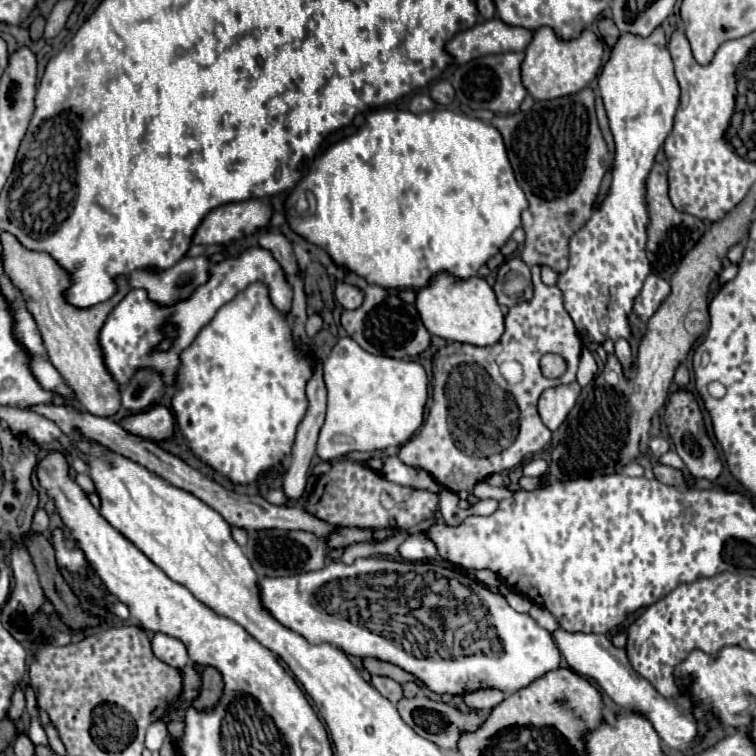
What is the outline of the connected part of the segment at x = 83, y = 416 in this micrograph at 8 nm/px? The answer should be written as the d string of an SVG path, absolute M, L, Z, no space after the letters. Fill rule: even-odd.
M43 405L43 407L31 407L33 411L41 413L43 417L55 421L63 433L71 435L75 431L83 433L85 437L97 441L97 443L103 443L105 447L113 449L115 453L119 455L125 455L137 463L141 463L143 467L147 467L149 471L153 471L155 475L167 479L171 485L179 487L179 489L185 489L189 491L191 495L195 495L197 499L201 499L203 503L207 503L209 507L213 507L215 511L219 511L227 523L231 527L239 527L239 529L247 529L247 531L261 531L261 529L303 529L303 531L311 531L315 533L317 537L321 539L327 539L327 545L329 547L347 547L351 543L361 543L361 541L371 541L371 539L385 539L389 537L393 531L391 529L383 529L383 531L363 531L363 529L333 529L331 525L323 523L321 519L315 519L311 513L303 511L301 507L277 507L277 505L271 505L267 503L261 495L241 495L241 493L235 493L231 489L225 489L223 485L219 485L217 481L205 477L203 473L199 473L197 469L189 467L185 461L181 461L179 457L163 451L161 447L157 447L155 443L151 443L149 439L143 439L139 435L133 435L129 431L125 431L119 423L115 423L113 419L105 419L105 417L95 417L91 413L85 413L85 411L79 411L79 409L73 409L69 405Z

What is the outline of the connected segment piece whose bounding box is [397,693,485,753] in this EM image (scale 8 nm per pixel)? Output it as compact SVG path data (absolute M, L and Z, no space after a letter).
M419 693L411 699L401 699L397 703L397 711L401 713L403 721L423 739L435 743L439 749L447 751L447 753L455 753L457 751L457 743L461 739L463 733L475 733L477 729L483 727L485 715L481 715L479 711L463 711L459 707L455 707L453 703L439 703L439 701L431 701L427 695Z

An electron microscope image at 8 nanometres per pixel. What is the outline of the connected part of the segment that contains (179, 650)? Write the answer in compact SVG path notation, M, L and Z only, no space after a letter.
M155 633L151 643L153 643L155 657L161 659L163 663L167 663L167 665L171 665L175 669L183 669L189 663L187 649L179 639L169 637L165 633Z

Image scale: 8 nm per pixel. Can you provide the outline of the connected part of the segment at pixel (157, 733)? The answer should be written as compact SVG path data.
M161 721L151 723L149 729L147 729L145 747L147 747L149 751L159 751L161 745L163 745L163 741L167 739L167 735L169 735L169 733L167 733L167 725L165 725L165 723L161 723Z

